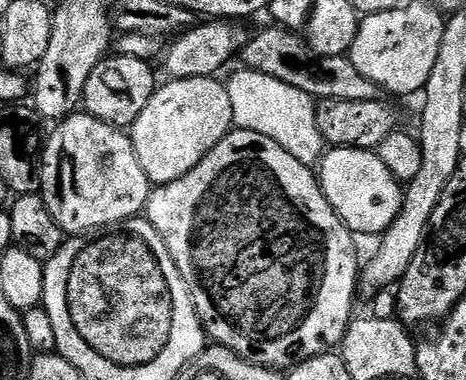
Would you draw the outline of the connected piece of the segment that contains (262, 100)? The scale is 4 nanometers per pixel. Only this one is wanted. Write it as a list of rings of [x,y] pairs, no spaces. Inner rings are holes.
[[[249,69],[241,70],[226,83],[228,97],[232,97],[234,127],[239,131],[255,131],[264,137],[272,137],[280,149],[288,149],[296,161],[313,168],[324,154],[316,100],[300,89],[292,89],[292,85],[284,85],[284,81],[276,81],[276,77]]]

